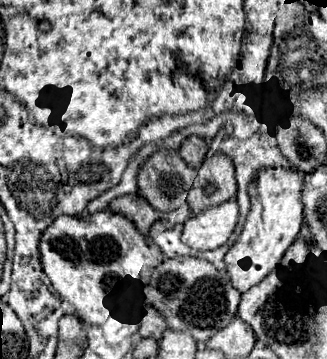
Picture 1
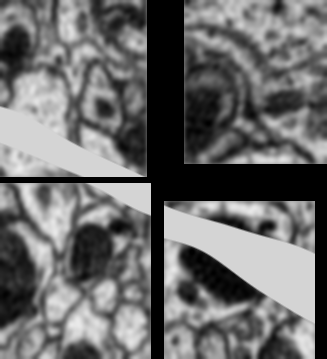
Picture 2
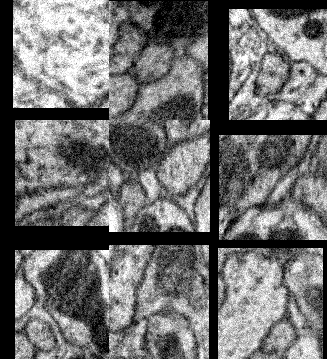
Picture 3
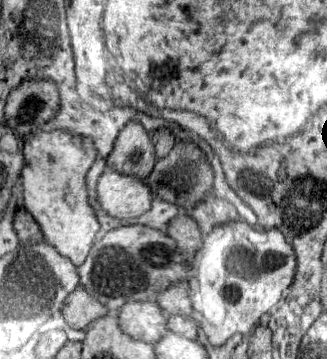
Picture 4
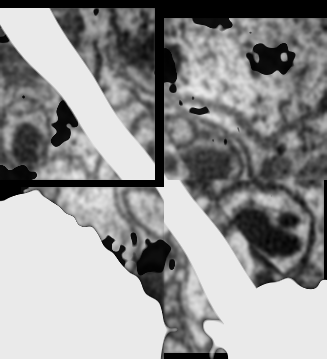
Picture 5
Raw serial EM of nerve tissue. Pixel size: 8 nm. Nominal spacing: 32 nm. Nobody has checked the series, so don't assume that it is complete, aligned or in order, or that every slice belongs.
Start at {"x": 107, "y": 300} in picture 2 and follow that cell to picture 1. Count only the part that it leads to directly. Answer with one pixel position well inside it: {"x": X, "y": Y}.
{"x": 176, "y": 349}

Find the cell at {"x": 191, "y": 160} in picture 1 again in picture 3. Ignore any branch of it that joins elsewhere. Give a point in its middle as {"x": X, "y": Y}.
{"x": 73, "y": 220}

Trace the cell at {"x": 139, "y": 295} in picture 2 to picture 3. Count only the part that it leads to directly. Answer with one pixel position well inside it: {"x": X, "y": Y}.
{"x": 118, "y": 65}

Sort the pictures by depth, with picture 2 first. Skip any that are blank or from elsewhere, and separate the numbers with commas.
2, 5, 3, 4, 1

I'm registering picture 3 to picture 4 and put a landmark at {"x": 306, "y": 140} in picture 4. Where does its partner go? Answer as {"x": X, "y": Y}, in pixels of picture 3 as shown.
{"x": 17, "y": 83}

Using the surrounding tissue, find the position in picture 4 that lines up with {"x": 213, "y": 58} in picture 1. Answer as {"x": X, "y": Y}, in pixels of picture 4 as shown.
{"x": 135, "y": 61}

